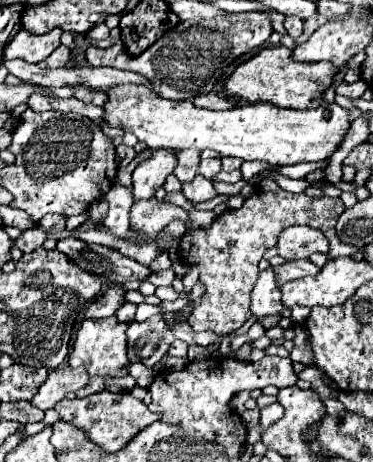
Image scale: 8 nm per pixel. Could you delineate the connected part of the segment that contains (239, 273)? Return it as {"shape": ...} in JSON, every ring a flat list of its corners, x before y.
{"shape":[[253,193,247,197,241,209,227,209,219,215,207,229,187,229,181,239,179,253,185,263,199,265,199,279,205,285,205,293,197,309,191,311,187,323,193,331,217,331,227,335,237,331,251,319,251,289,257,279,257,263,263,259,263,253,269,247,275,247,277,237,283,229,291,225,309,225,329,239,329,255,345,257,355,253,353,247,341,243,335,235,335,223,339,215,345,211,345,205,339,197,307,197,305,193]]}

